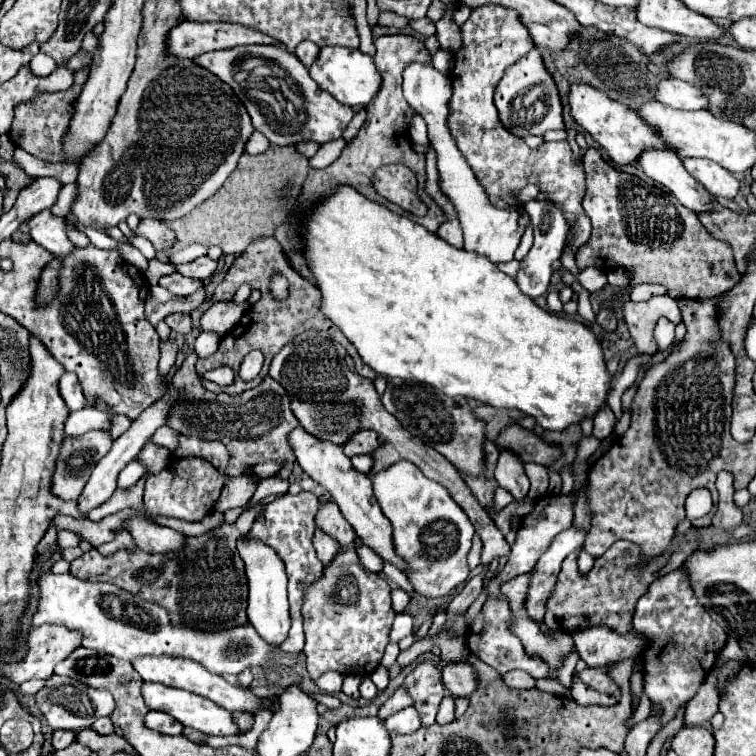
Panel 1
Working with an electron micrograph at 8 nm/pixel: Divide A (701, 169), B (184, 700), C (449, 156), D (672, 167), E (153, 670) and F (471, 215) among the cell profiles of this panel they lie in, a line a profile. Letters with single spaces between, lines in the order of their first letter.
A
B
C F
D
E

